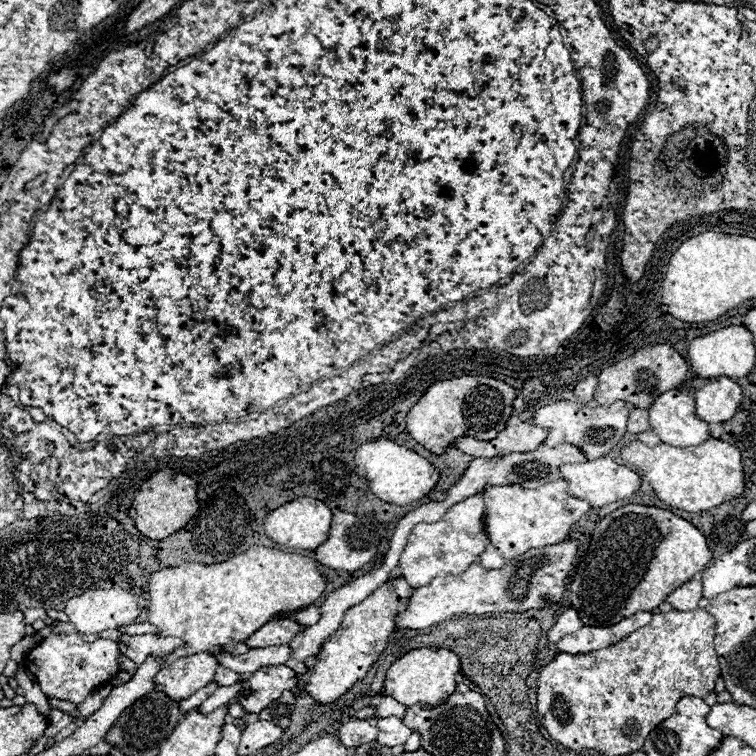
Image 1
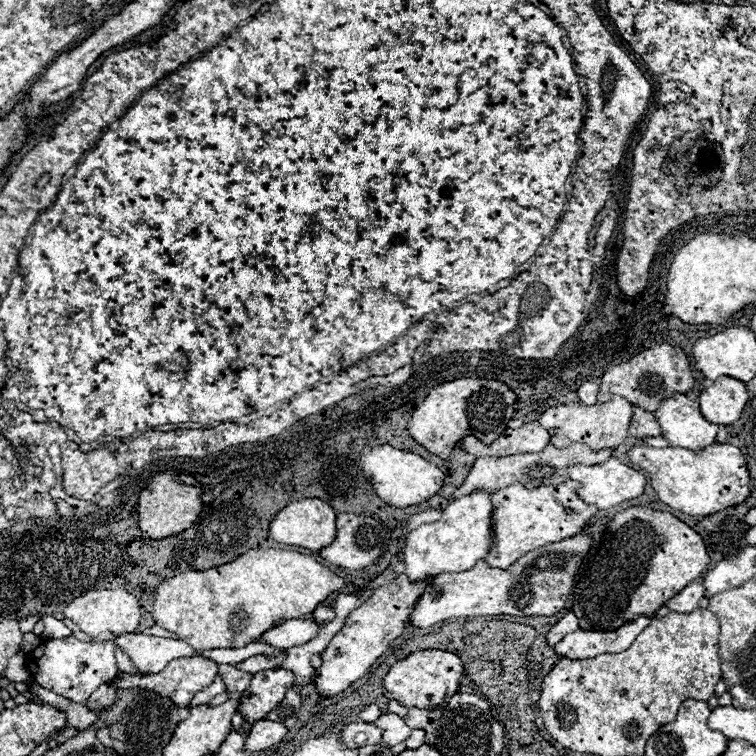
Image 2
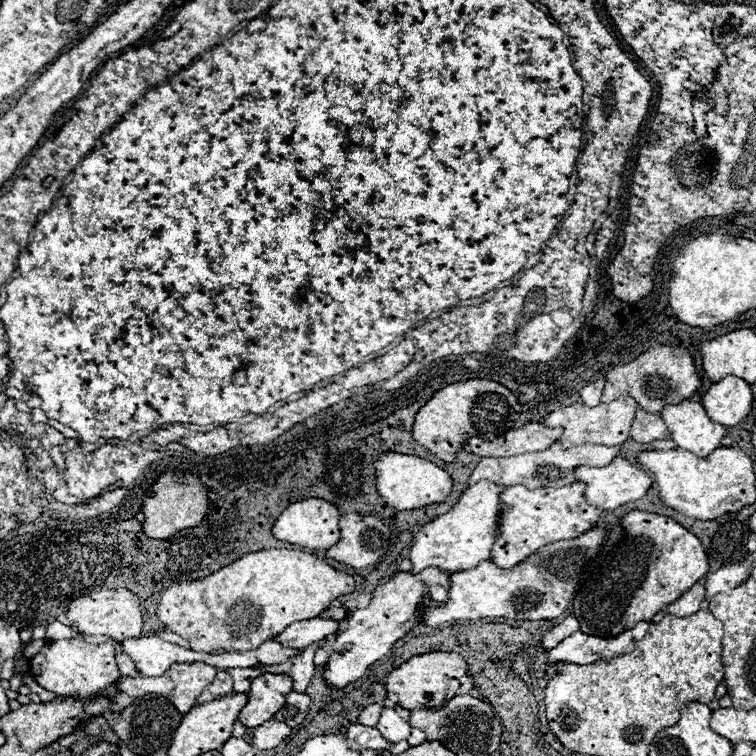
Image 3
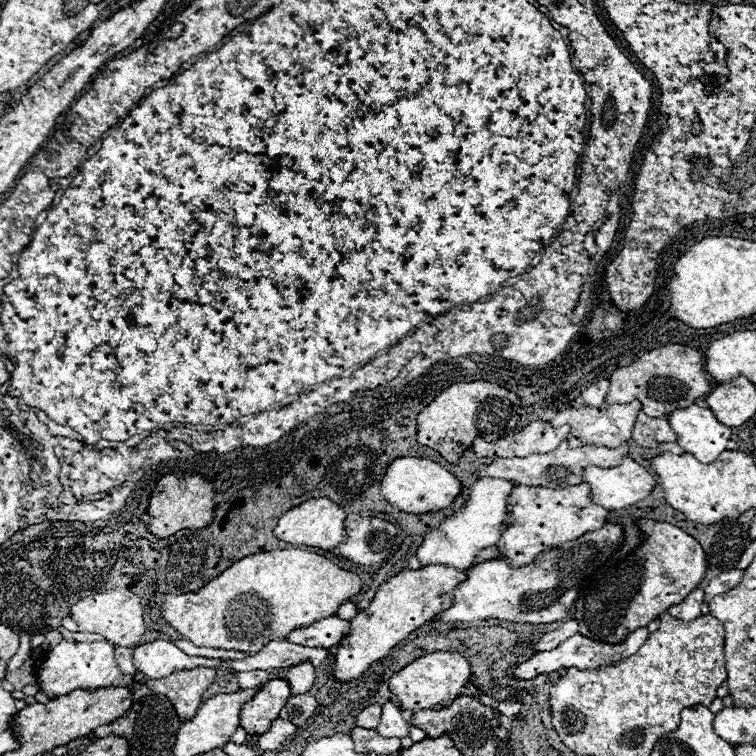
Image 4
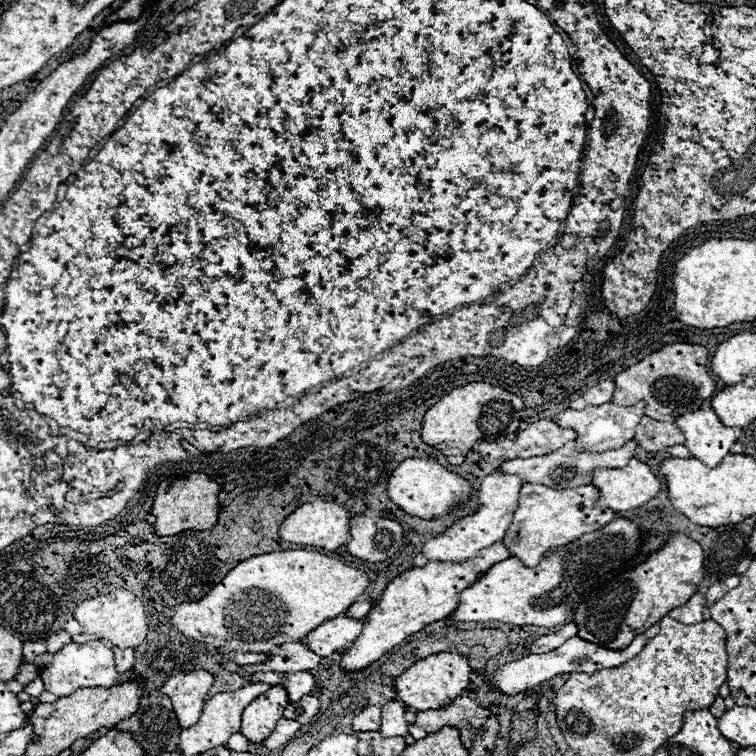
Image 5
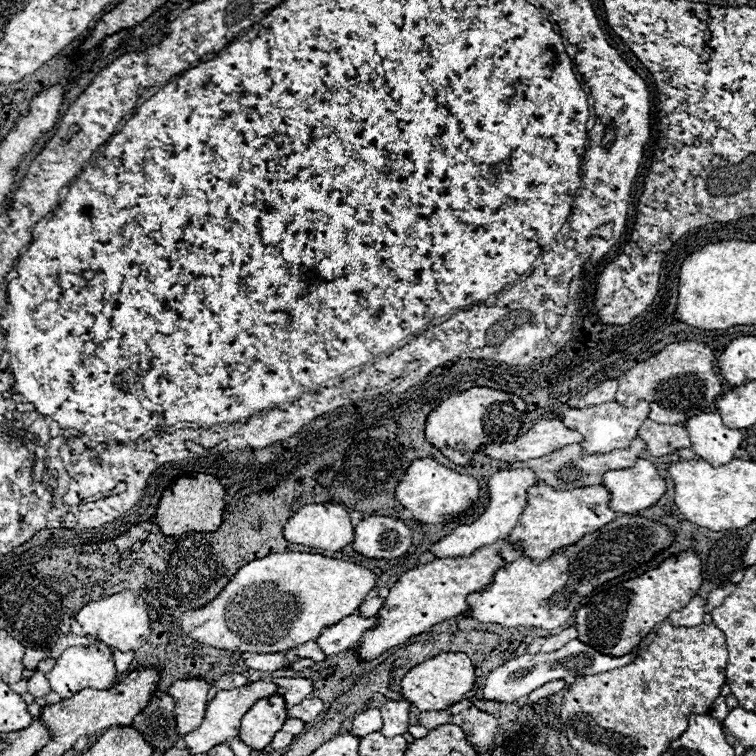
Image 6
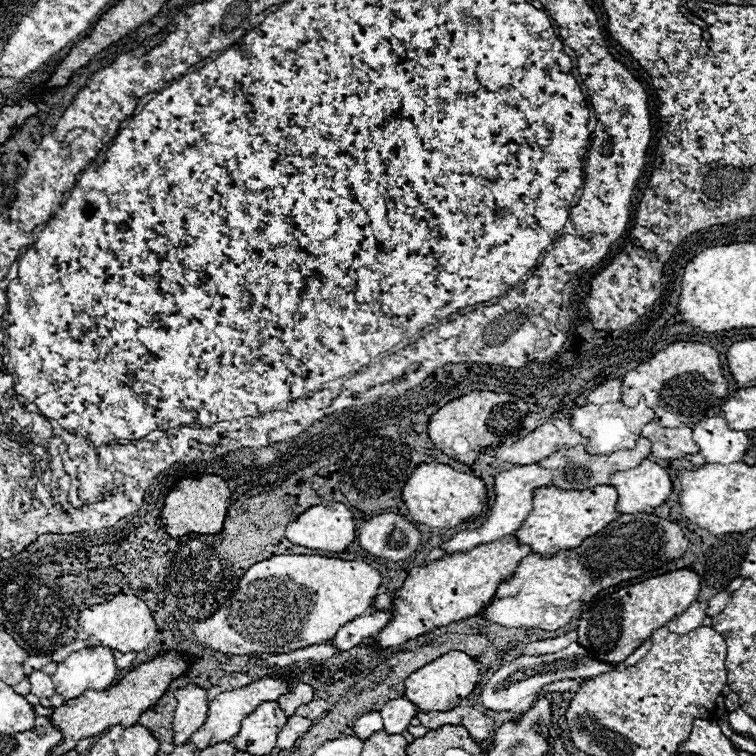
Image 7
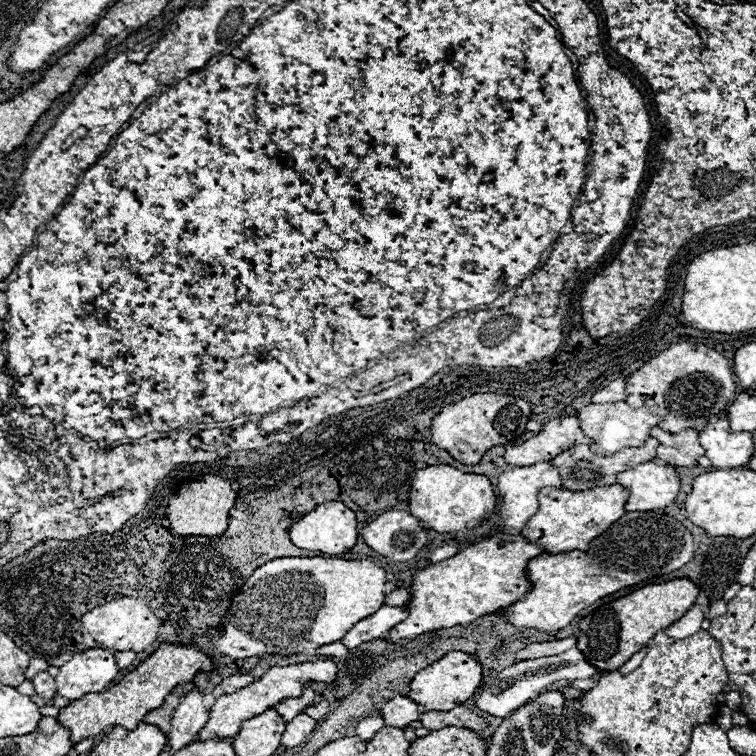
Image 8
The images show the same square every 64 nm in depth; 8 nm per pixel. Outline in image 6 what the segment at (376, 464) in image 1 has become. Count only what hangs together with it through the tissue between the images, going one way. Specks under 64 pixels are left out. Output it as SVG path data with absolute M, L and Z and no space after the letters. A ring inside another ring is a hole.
M416 460L408 466L408 470L402 474L398 486L394 488L394 498L412 512L412 518L418 522L426 524L436 524L436 522L446 522L452 520L454 516L466 512L472 502L478 500L480 486L472 476L458 474L436 460Z

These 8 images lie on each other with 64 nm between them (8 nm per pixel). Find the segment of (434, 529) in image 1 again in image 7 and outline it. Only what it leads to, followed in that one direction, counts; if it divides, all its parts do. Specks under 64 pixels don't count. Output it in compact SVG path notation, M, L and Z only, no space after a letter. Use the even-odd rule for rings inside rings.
M528 464L528 466L514 466L510 470L500 472L494 478L494 504L492 510L488 514L488 518L474 530L460 530L456 536L452 536L448 542L444 542L440 548L446 550L446 554L458 554L458 552L468 552L480 544L490 544L498 538L504 538L512 532L516 532L520 528L520 524L524 522L524 518L530 514L532 510L532 492L538 486L548 486L552 484L552 474L550 470L544 470L536 464Z

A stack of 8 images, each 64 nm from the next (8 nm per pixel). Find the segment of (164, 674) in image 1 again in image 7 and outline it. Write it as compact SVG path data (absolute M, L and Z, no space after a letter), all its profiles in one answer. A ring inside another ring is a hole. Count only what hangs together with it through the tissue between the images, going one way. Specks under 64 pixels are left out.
M188 684L184 688L174 690L174 696L178 700L176 712L174 712L174 744L184 744L190 734L194 734L208 716L208 704L206 704L206 692L204 688L196 684Z

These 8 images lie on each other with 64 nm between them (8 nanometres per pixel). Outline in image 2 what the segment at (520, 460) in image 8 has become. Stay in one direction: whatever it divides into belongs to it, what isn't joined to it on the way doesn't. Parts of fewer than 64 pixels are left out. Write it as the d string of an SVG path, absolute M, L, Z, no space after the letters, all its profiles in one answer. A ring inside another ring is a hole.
M538 422L522 424L520 428L508 428L498 440L492 444L482 444L478 438L468 436L462 444L458 444L462 450L474 456L510 456L510 454L524 454L524 452L540 452L548 444L554 430L546 430Z

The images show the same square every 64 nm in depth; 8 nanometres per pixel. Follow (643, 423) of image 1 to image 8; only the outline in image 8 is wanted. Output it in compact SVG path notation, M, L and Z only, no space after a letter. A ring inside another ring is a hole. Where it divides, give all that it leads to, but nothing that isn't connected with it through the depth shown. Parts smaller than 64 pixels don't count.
M658 426L650 432L652 438L658 440L656 458L674 466L696 466L696 458L704 456L704 448L698 442L696 430L682 430L678 434L670 434Z

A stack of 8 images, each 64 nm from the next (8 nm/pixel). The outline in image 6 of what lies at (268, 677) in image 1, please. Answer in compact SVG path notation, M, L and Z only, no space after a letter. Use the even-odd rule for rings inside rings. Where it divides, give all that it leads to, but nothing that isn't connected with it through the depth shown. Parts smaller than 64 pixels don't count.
M282 694L262 698L242 716L240 738L252 750L262 750L270 744L272 736L282 728L286 718L286 702Z

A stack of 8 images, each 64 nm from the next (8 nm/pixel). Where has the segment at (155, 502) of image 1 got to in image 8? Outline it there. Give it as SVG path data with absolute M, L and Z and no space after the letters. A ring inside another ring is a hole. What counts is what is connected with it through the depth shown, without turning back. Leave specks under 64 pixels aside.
M208 474L202 482L184 482L180 484L178 492L170 496L166 518L170 522L170 532L174 536L182 534L206 534L206 536L218 536L222 530L228 528L228 514L230 508L236 502L236 492L230 488L230 480L224 480L220 476Z

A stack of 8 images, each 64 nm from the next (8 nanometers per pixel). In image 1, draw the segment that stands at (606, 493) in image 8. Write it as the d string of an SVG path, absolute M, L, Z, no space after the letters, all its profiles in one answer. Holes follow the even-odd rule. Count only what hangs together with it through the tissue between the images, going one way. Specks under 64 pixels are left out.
M548 482L536 490L514 486L486 486L482 490L486 506L486 534L488 544L478 562L484 568L500 568L512 558L528 552L530 548L544 548L558 544L570 532L570 528L590 510L588 502L566 494L566 482Z

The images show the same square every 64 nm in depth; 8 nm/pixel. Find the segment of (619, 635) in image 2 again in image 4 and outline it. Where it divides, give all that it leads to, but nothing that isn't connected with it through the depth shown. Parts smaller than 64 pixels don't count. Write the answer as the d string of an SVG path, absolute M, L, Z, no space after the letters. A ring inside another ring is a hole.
M646 626L634 630L634 634L626 636L626 640L622 640L622 642L618 642L618 644L594 642L594 640L590 640L590 638L586 638L586 636L582 636L582 634L578 632L578 634L574 634L572 638L568 638L566 642L562 642L560 646L556 646L554 650L538 652L532 660L528 660L528 662L524 662L524 664L520 664L520 666L510 668L510 674L516 674L516 676L520 676L520 678L530 680L530 678L534 678L538 672L550 674L550 672L554 672L554 670L558 670L558 668L570 668L570 666L574 666L574 668L578 668L578 670L586 670L586 668L592 670L592 668L598 668L598 666L614 664L614 662L618 662L618 660L622 660L622 658L626 658L626 656L632 656L632 654L644 644L646 638L648 638L648 628L646 628Z

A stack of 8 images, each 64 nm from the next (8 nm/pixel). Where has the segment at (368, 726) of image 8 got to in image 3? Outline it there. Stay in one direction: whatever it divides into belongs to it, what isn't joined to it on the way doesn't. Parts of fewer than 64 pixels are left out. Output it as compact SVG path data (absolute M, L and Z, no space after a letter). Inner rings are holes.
M370 704L370 706L366 706L366 708L362 710L362 714L358 716L358 722L360 722L360 724L374 726L374 724L378 722L378 716L380 716L380 712L382 712L382 708L380 708L378 704Z

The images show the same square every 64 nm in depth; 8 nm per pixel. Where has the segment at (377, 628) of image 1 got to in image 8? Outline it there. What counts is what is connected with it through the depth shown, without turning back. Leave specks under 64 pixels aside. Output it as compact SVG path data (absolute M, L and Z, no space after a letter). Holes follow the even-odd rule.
M500 534L468 546L448 560L414 570L410 602L404 604L410 614L390 630L386 640L394 644L438 628L468 624L478 616L494 614L502 606L510 606L528 592L530 582L526 580L526 564L542 552L540 546L526 542L520 534Z

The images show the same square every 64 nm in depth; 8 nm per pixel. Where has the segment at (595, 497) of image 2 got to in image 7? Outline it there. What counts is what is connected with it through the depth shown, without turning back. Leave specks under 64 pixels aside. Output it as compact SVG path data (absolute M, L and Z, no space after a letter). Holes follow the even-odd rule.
M644 458L636 468L614 472L610 486L618 490L616 510L620 514L648 512L660 506L672 492L670 476L656 462Z

